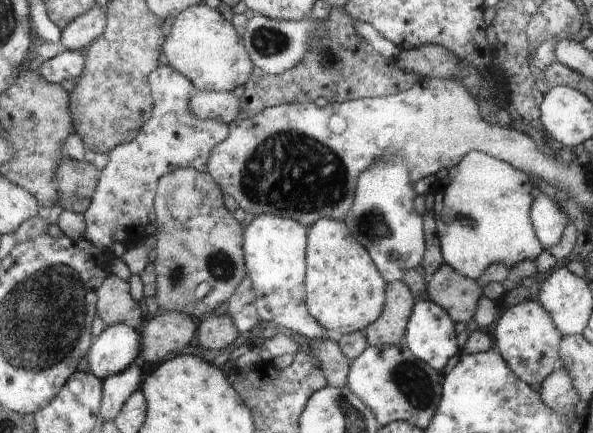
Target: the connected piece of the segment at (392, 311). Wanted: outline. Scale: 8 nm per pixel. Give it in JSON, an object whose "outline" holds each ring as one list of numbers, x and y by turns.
{"outline":[[404,280,388,284,386,304,383,306,382,314,364,330,369,344,381,347,403,342,412,306,414,306,414,296]]}

